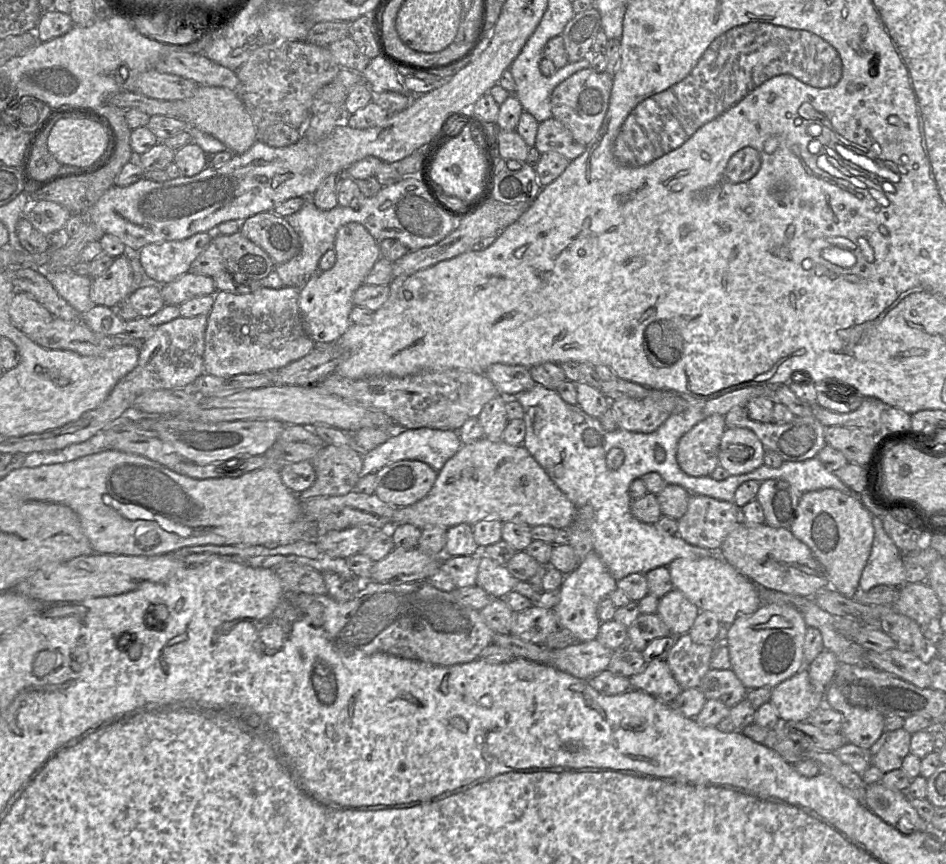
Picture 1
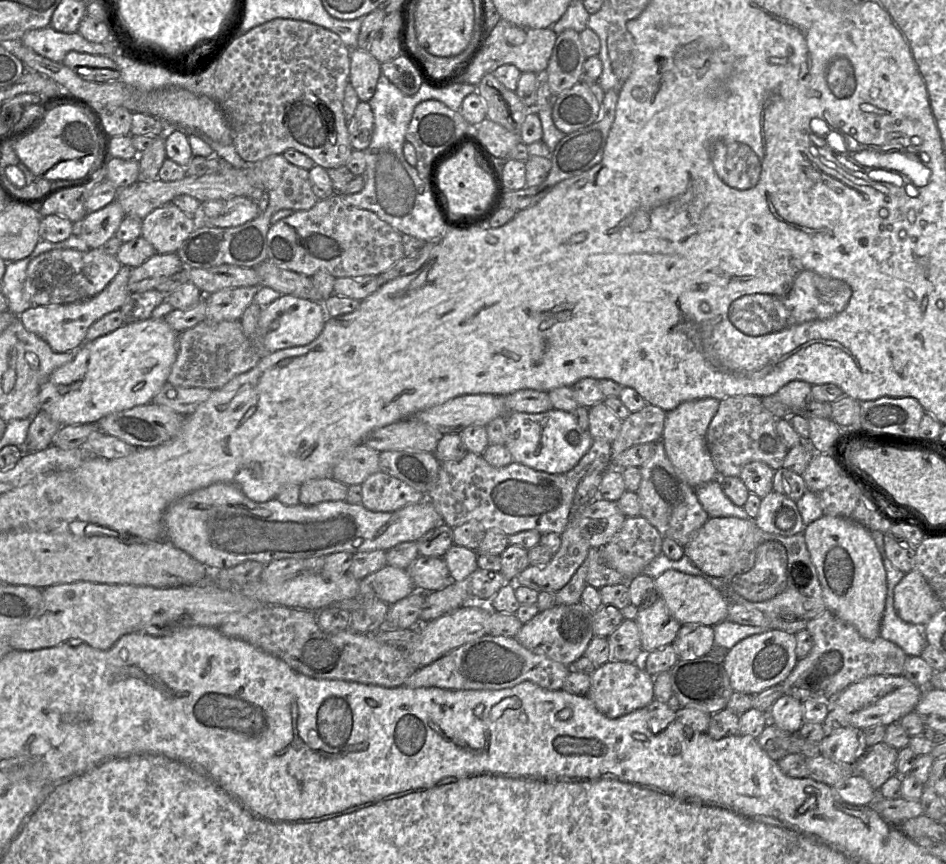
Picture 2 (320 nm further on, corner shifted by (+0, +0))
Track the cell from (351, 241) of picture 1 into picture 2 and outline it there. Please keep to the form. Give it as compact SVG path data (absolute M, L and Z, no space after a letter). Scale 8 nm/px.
M282 294L267 306L262 307L258 326L268 352L303 346L316 339L326 322L324 302L312 301L294 295Z

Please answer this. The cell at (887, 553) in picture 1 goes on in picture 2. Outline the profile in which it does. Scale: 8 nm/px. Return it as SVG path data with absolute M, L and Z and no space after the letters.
M882 559L886 570L887 596L880 636L898 645L907 656L921 656L928 644L920 626L904 622L894 608L894 588L905 573L895 568L889 559Z

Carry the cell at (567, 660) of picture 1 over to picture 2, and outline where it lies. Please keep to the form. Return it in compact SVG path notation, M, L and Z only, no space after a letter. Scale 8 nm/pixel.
M485 635L416 670L404 686L447 690L499 690L530 681L548 690L559 690L569 672L568 666L526 649L515 637Z

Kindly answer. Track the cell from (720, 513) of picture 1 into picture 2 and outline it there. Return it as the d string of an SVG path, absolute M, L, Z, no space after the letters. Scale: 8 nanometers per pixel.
M661 440L655 443L652 457L640 467L640 471L641 482L636 491L640 516L654 526L663 539L671 539L684 547L710 518L700 504L695 489L679 478Z

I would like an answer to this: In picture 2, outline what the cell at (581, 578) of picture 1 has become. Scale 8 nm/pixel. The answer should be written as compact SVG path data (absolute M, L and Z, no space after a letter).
M581 602L573 605L555 605L539 612L529 622L523 624L515 638L526 649L569 666L584 655L594 638L592 616L593 612Z

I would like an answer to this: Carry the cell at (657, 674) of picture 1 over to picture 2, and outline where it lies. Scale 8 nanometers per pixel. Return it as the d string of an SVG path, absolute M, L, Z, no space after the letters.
M610 659L590 674L591 685L587 697L596 709L609 718L617 718L646 707L654 699L653 676L640 662L624 662Z

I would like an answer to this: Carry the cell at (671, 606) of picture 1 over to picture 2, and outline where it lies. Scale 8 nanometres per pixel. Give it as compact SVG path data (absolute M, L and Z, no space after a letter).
M657 597L651 605L639 608L634 621L639 628L643 656L672 644L682 626L671 615L660 597Z

